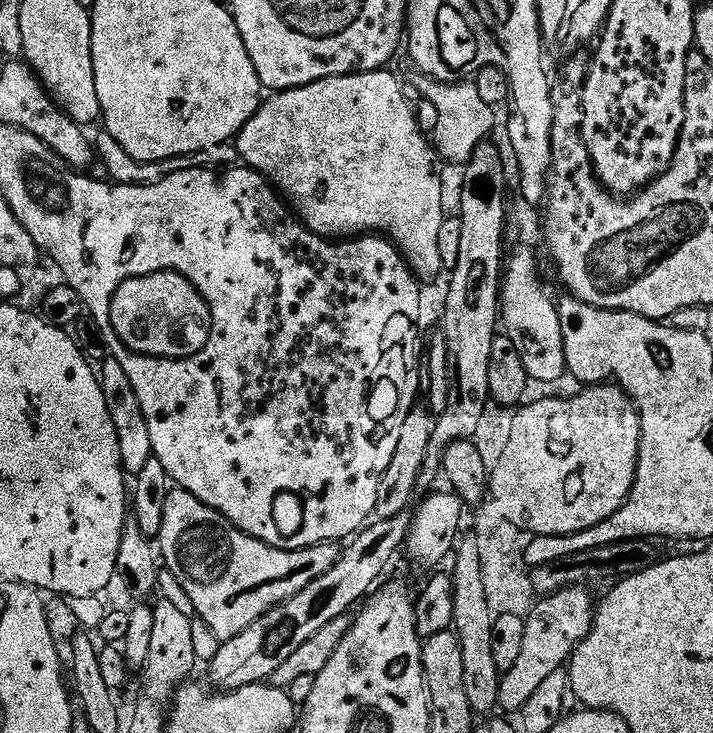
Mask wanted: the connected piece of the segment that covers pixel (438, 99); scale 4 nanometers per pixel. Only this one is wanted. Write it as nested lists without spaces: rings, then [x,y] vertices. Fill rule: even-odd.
[[[417,75],[416,88],[423,99],[429,100],[438,110],[438,126],[434,133],[434,151],[441,161],[463,166],[468,163],[478,145],[485,143],[496,124],[493,105],[482,102],[475,83],[443,84],[428,76]]]

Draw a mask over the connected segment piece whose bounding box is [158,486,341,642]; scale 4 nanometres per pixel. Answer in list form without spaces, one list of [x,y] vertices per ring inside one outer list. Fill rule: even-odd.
[[[176,486],[166,498],[158,552],[163,567],[168,567],[169,574],[192,603],[191,611],[223,642],[242,634],[246,626],[258,622],[274,606],[326,574],[341,549],[335,543],[315,544],[293,552],[275,548],[235,528],[222,514],[194,498],[194,494]]]

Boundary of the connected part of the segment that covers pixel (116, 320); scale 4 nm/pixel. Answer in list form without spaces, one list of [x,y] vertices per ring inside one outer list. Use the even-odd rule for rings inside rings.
[[[155,272],[154,274],[146,274],[138,278],[130,278],[126,282],[122,282],[118,286],[118,290],[114,290],[112,301],[110,302],[110,322],[114,326],[114,334],[118,334],[118,338],[122,338],[122,342],[131,352],[137,352],[139,356],[157,356],[160,360],[185,360],[194,354],[198,354],[206,346],[206,342],[210,338],[210,330],[212,329],[212,311],[206,302],[206,298],[202,298],[199,290],[182,274],[177,272]]]

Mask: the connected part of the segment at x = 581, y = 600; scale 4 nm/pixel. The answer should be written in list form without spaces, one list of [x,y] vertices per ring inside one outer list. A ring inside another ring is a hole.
[[[587,587],[563,588],[554,593],[554,600],[550,600],[536,610],[535,616],[530,616],[531,621],[526,629],[526,636],[522,638],[522,651],[514,666],[500,678],[500,703],[501,709],[505,708],[513,714],[519,713],[530,702],[530,697],[550,674],[561,671],[571,661],[576,647],[583,642],[592,629],[594,615],[594,599]]]

